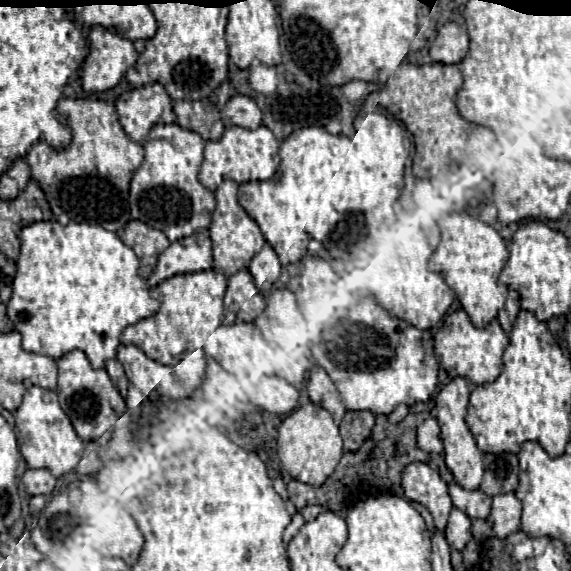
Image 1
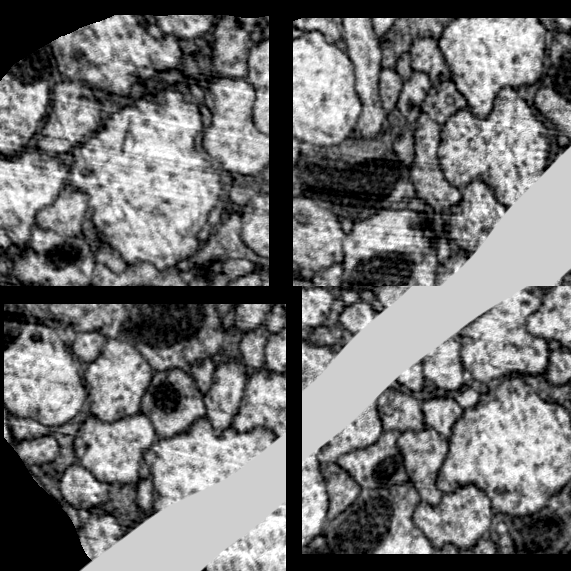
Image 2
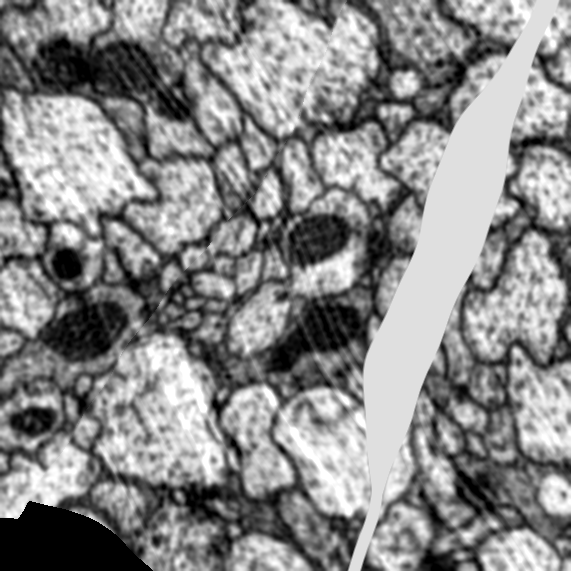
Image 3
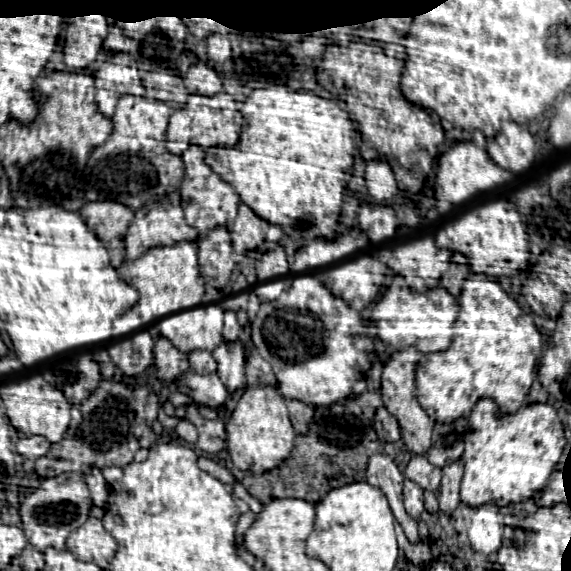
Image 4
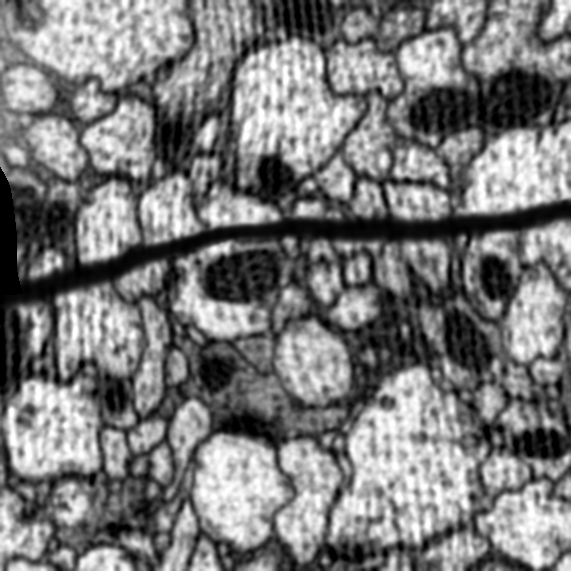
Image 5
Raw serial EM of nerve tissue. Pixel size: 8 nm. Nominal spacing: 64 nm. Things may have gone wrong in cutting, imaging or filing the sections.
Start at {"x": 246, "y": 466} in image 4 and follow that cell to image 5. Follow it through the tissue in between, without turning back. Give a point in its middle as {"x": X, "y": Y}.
{"x": 314, "y": 364}

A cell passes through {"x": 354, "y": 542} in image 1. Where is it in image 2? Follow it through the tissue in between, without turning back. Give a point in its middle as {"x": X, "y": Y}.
{"x": 318, "y": 101}

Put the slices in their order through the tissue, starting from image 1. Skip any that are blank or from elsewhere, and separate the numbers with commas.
1, 5, 4, 3, 2

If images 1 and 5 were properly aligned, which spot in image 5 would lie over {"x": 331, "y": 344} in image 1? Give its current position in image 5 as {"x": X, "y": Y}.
{"x": 268, "y": 272}

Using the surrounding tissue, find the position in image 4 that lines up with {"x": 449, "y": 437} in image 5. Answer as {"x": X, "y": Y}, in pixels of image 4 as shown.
{"x": 136, "y": 509}

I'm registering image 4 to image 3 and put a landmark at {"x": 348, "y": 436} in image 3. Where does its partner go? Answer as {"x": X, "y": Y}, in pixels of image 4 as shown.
{"x": 369, "y": 519}

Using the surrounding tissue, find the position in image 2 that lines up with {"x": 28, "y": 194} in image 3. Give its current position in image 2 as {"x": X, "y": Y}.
{"x": 153, "y": 470}

